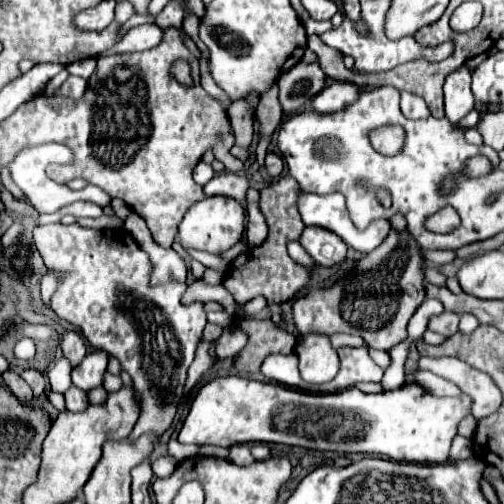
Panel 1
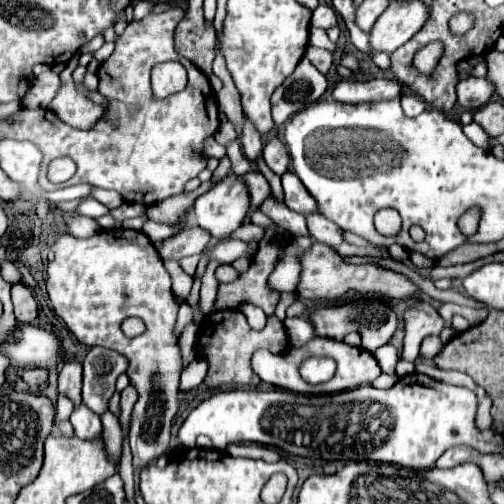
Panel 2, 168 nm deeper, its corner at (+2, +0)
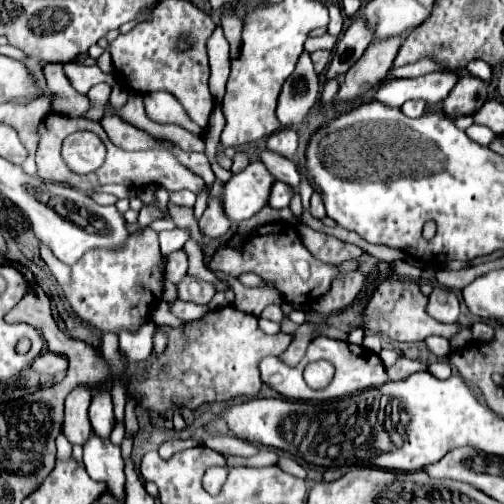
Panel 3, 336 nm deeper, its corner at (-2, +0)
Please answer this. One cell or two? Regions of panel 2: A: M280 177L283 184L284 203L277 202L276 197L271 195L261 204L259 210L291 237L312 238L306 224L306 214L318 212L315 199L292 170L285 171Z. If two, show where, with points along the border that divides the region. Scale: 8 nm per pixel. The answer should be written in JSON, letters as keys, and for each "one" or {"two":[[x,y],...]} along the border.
{"A":{"two":[[283,203],[294,211],[299,211],[305,215]]}}

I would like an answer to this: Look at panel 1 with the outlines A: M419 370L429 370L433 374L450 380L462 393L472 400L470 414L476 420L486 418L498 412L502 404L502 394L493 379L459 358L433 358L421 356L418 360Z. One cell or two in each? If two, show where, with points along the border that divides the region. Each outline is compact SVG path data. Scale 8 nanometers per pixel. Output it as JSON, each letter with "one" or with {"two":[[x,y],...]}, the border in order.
{"A":"one"}

